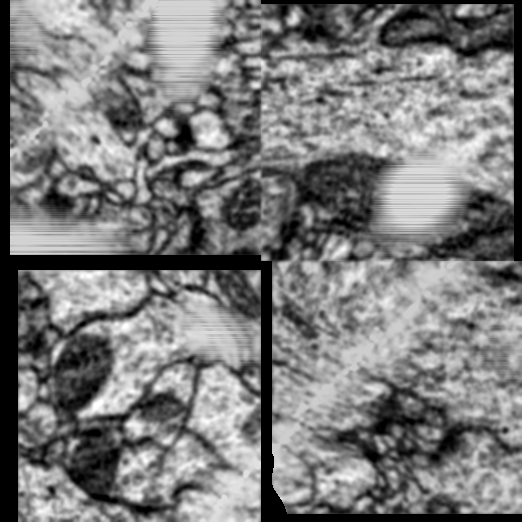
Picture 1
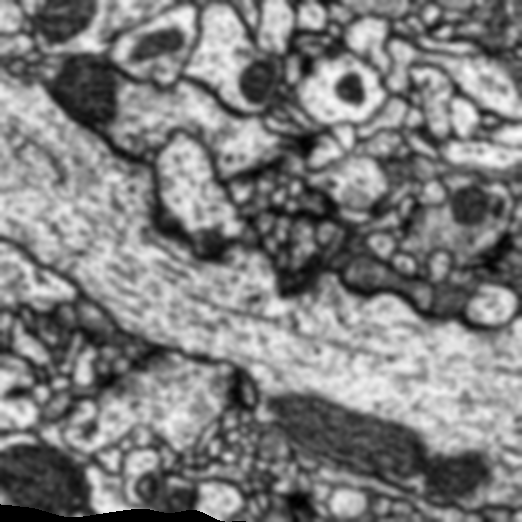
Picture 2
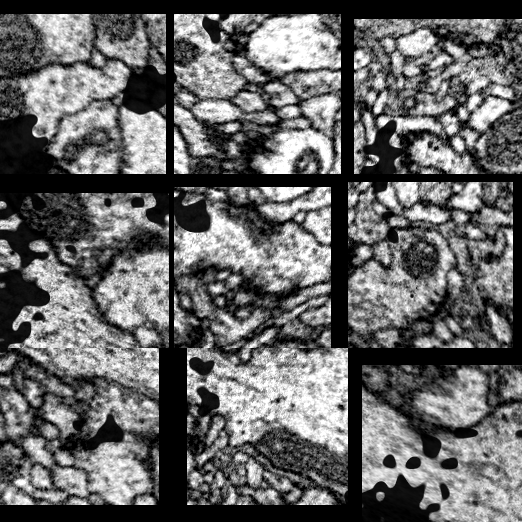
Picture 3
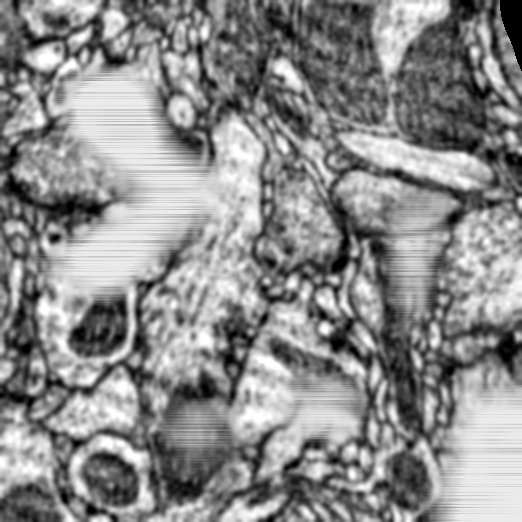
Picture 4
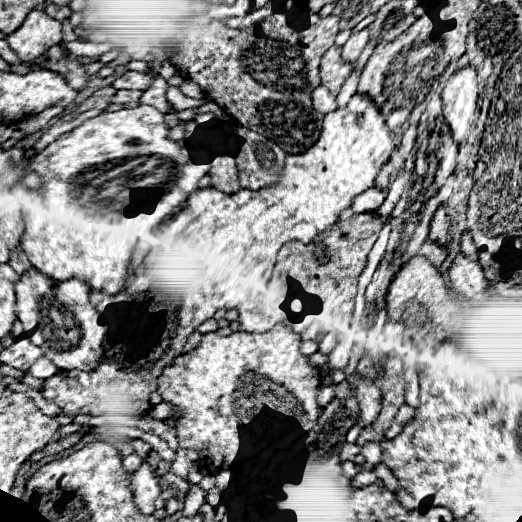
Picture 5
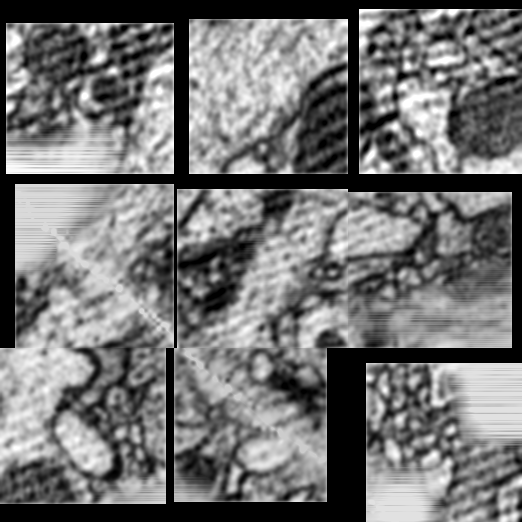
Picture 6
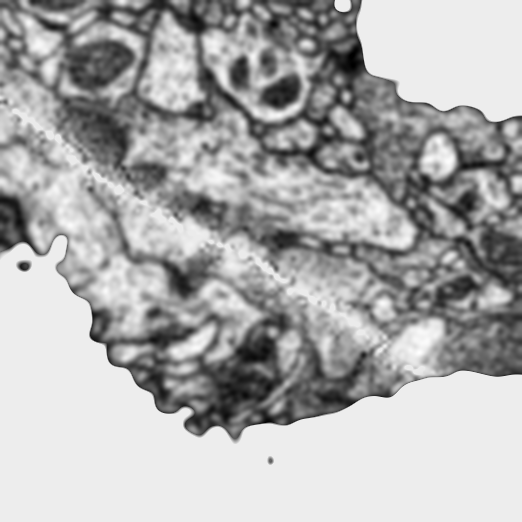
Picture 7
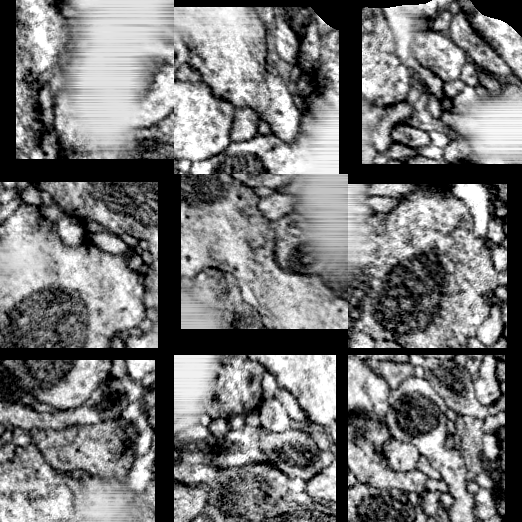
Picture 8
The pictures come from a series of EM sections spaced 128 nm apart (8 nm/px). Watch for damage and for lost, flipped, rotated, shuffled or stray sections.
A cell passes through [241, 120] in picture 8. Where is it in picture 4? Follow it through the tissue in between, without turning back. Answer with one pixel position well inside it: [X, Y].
[44, 405]

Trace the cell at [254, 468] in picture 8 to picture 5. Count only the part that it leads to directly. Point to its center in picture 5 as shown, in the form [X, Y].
[439, 231]

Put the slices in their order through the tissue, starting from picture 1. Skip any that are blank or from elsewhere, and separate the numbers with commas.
1, 2, 3, 6, 7, 4, 5, 8

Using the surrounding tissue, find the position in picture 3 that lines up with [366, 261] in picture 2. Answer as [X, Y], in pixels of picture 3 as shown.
[290, 331]

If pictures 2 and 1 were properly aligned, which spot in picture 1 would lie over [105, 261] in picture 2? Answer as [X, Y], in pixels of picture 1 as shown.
[398, 350]

